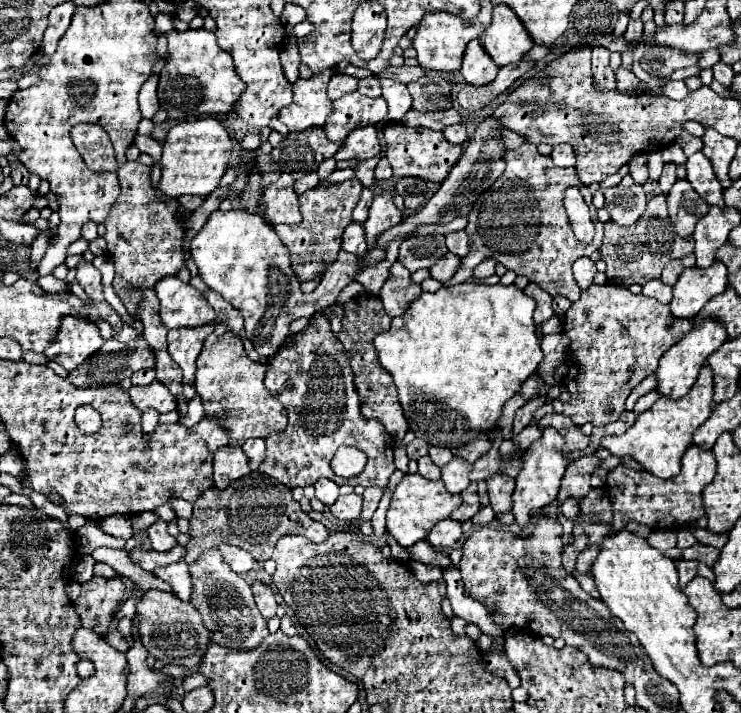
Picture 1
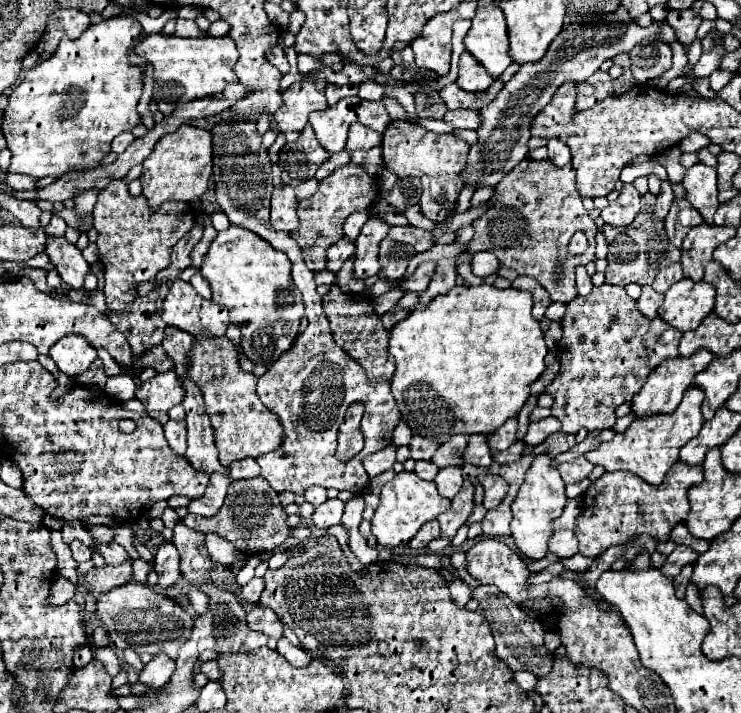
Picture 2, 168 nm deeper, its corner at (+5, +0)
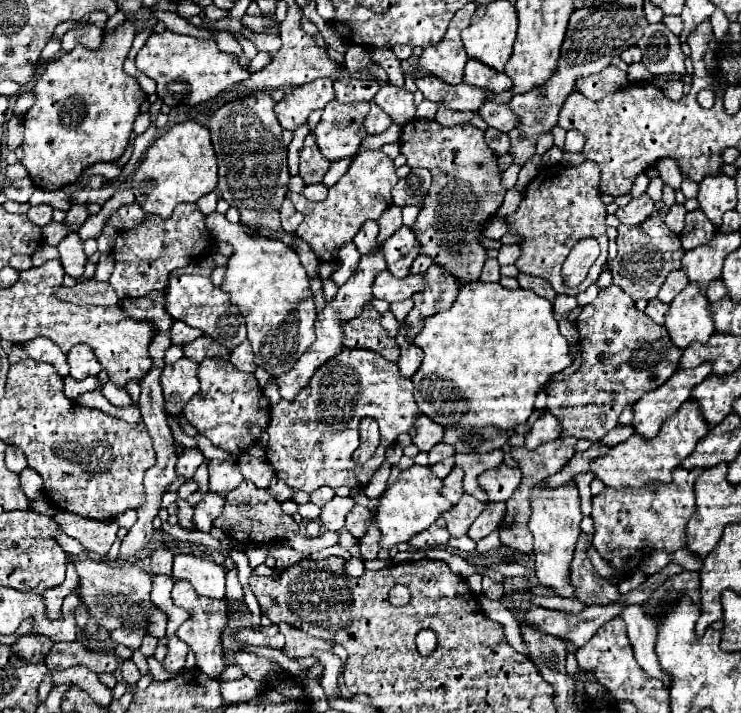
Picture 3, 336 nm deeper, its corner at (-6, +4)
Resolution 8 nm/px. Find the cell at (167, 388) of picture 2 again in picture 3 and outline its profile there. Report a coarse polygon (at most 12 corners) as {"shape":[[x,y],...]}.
{"shape":[[197,363],[165,365],[165,413],[181,415],[199,391]]}

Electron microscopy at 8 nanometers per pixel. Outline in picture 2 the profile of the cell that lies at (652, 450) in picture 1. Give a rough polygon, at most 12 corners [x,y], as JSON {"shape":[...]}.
{"shape":[[704,393],[670,415],[636,419],[584,457],[660,485],[698,435]]}

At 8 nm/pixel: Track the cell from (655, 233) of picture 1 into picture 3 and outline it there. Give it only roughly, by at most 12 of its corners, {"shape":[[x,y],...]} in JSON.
{"shape":[[661,219],[619,225],[613,283],[657,297],[685,251]]}

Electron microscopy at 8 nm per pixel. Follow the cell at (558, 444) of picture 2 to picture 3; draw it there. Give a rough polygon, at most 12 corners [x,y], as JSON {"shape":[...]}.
{"shape":[[561,437],[533,451],[513,447],[523,473],[533,487],[561,471],[575,453],[575,437]]}

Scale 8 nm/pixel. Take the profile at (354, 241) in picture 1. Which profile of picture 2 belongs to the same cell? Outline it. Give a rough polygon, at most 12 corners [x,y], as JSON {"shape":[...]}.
{"shape":[[346,237],[326,251],[326,269],[338,275],[342,263],[354,255]]}

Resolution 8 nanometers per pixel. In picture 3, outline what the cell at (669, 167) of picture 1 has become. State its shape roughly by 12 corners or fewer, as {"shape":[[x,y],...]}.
{"shape":[[673,205],[665,225],[679,233],[685,223],[685,207]]}

